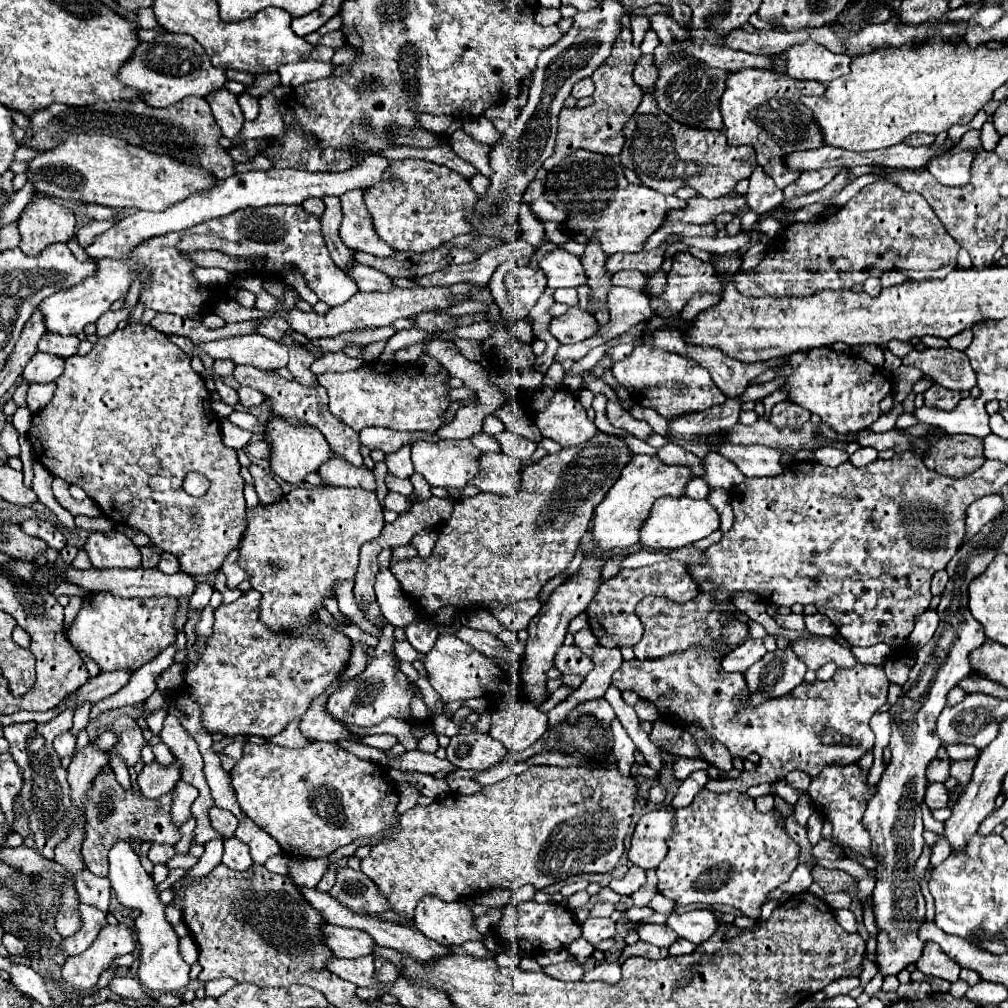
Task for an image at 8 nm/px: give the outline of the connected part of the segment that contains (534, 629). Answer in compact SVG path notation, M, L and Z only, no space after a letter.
M587 553L587 559L583 561L581 565L581 575L573 575L573 579L569 579L569 583L563 583L559 585L547 599L547 603L543 603L541 611L529 621L529 639L527 639L525 647L525 656L523 657L520 675L523 679L525 693L527 699L533 703L533 705L543 705L549 697L549 691L547 691L547 671L551 667L555 667L555 655L559 651L559 647L563 645L563 639L565 639L565 633L567 633L567 625L569 621L583 613L587 609L587 605L591 603L597 587L599 587L599 577L601 577L601 567L603 567L603 561L597 561L597 559L591 559L591 555Z

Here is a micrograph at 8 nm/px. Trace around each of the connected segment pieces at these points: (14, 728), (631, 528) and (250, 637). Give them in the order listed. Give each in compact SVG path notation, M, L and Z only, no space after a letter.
M65 711L65 715L57 715L55 719L47 723L13 723L3 727L5 739L11 745L11 755L15 763L23 769L23 807L29 815L29 827L35 833L37 849L43 857L53 857L53 847L65 839L65 831L69 829L69 823L73 823L73 805L69 799L69 783L67 783L67 771L61 769L61 763L57 755L53 755L53 739L61 733L67 733L71 729L71 711Z
M633 455L633 459L621 471L619 481L609 489L605 499L593 509L593 543L599 549L627 549L637 543L637 531L649 515L651 505L661 497L681 497L685 483L689 483L691 473L679 465L665 465L657 457Z
M249 589L237 601L221 605L215 611L213 637L207 641L197 665L187 671L187 693L201 705L203 723L209 733L247 733L259 737L273 737L281 733L291 719L301 719L309 703L329 687L329 683L337 677L337 673L349 659L349 637L319 619L313 619L313 623L309 623L309 627L305 627L305 631L299 631L297 635L273 635L271 631L265 631L265 625L257 615L259 599L261 595L255 589Z

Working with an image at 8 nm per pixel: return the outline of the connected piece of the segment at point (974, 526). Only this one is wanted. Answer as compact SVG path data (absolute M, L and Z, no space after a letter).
M987 495L987 497L977 499L977 501L967 509L967 519L965 519L967 533L965 533L963 543L971 541L971 539L973 539L971 535L973 535L975 531L979 531L985 523L991 523L993 519L997 519L1001 513L1003 513L1003 499L1001 499L1001 495Z

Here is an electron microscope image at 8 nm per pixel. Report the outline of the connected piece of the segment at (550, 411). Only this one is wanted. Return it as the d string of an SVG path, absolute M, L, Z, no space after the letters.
M557 389L549 405L535 413L535 425L543 437L561 445L579 445L597 433L595 423L587 419L585 409L567 389Z

